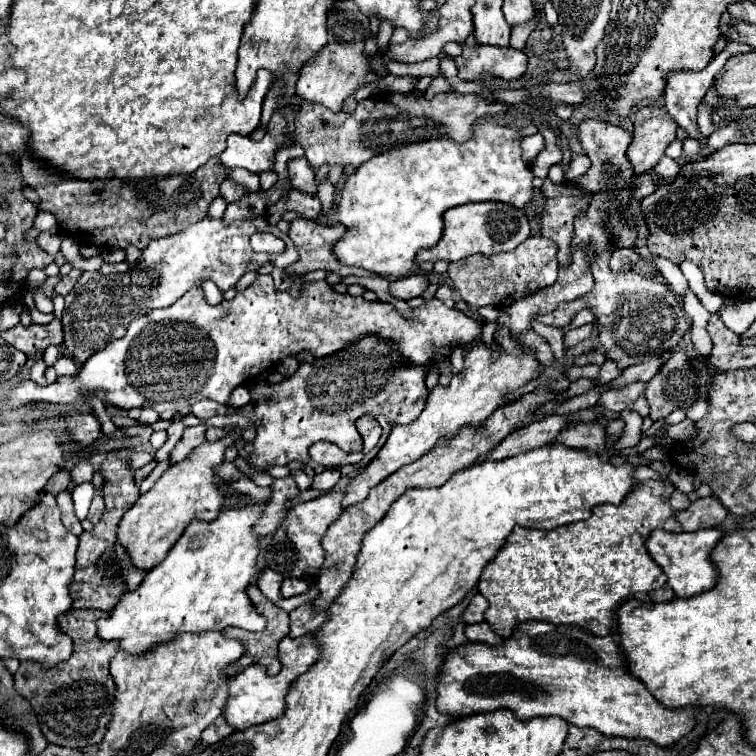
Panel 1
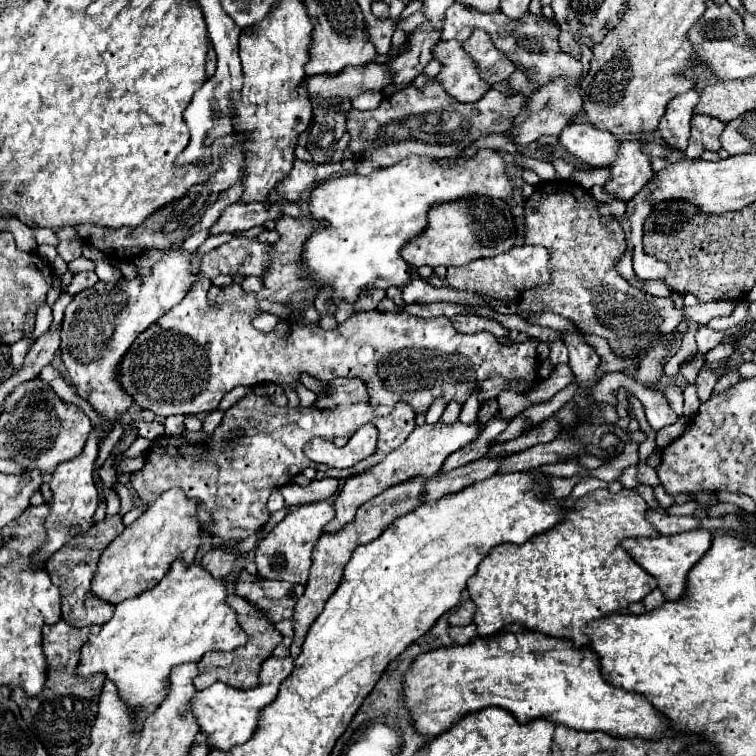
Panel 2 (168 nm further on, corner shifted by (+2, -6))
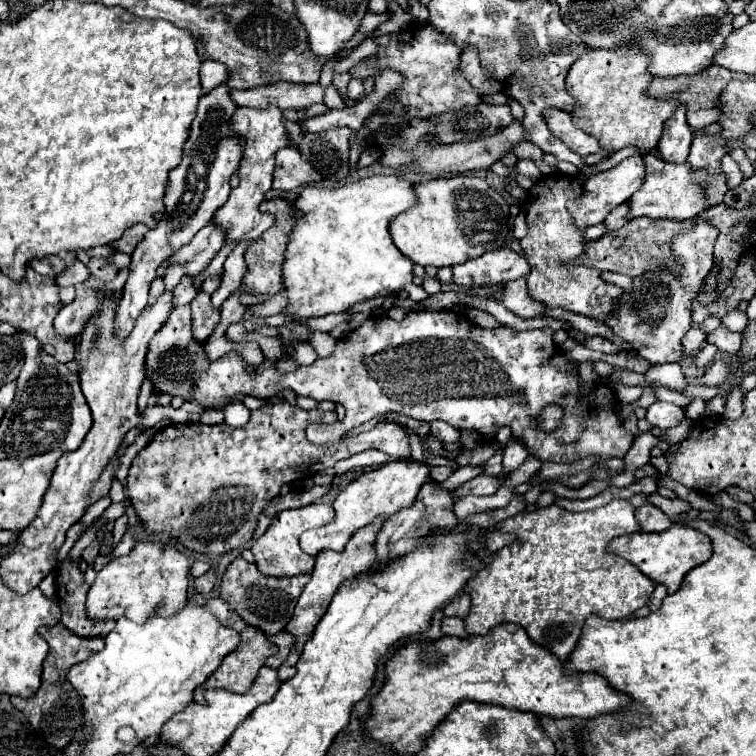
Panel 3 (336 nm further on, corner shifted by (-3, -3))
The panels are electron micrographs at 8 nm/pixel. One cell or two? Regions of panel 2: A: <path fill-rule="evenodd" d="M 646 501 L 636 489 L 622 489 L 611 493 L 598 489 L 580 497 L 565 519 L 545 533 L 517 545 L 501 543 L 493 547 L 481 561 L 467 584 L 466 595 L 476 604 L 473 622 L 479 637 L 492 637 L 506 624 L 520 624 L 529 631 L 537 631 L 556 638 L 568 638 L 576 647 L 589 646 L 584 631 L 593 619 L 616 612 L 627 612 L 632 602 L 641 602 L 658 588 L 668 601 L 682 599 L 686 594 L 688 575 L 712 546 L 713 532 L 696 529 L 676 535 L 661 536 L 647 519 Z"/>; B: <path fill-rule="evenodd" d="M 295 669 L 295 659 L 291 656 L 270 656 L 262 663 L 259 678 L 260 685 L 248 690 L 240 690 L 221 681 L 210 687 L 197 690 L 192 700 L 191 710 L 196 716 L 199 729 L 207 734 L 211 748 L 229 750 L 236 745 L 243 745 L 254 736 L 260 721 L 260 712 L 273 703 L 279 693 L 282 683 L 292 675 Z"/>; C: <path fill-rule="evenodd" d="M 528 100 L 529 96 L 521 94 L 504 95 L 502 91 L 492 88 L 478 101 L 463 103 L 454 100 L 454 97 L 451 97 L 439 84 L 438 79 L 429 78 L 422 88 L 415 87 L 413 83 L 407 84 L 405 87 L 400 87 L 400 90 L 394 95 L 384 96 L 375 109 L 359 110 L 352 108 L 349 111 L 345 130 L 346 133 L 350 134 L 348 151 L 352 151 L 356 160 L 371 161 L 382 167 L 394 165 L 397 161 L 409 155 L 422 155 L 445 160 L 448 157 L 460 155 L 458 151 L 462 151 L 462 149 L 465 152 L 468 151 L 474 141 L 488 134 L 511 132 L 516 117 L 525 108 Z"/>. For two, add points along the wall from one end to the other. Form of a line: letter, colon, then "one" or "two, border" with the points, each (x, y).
A: two, border (660, 536), (629, 537), (621, 542), (621, 546), (655, 578), (658, 587)
B: one
C: one

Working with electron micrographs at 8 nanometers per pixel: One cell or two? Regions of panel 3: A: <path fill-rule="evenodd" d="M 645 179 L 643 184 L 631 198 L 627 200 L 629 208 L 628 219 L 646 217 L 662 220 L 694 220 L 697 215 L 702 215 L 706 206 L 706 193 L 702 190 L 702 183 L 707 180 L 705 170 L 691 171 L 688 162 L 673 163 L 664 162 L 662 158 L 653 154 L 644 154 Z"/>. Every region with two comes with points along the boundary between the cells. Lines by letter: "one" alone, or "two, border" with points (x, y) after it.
A: one

